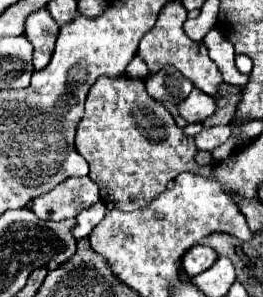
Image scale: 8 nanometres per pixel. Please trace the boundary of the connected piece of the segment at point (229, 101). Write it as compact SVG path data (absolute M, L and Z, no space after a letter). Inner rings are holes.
M225 84L221 88L221 94L215 96L215 102L217 102L215 116L211 116L211 120L205 120L203 126L211 128L211 126L221 126L221 124L231 124L235 118L237 106L241 102L241 94L243 94L243 90L239 86Z

